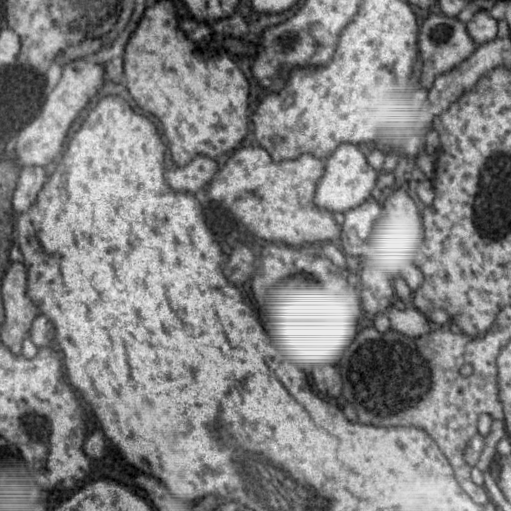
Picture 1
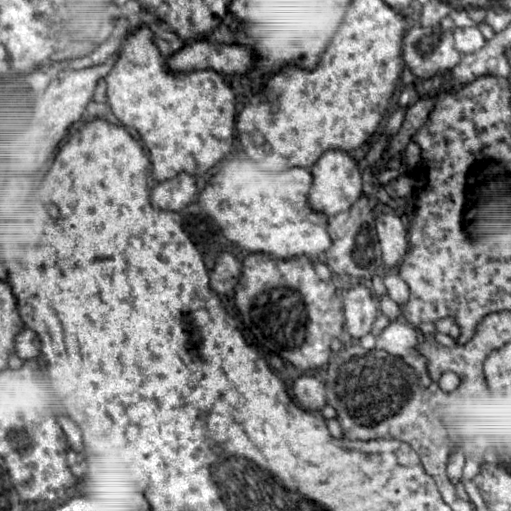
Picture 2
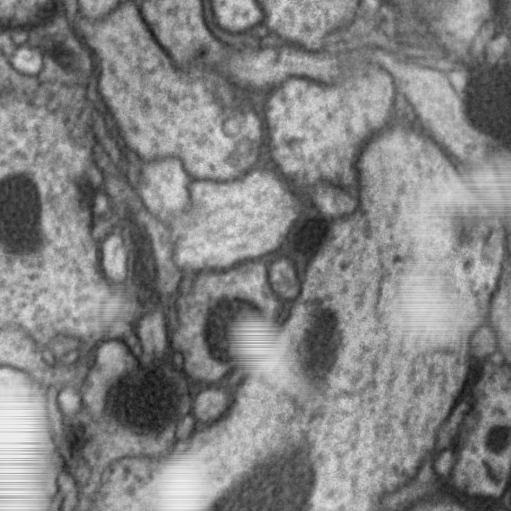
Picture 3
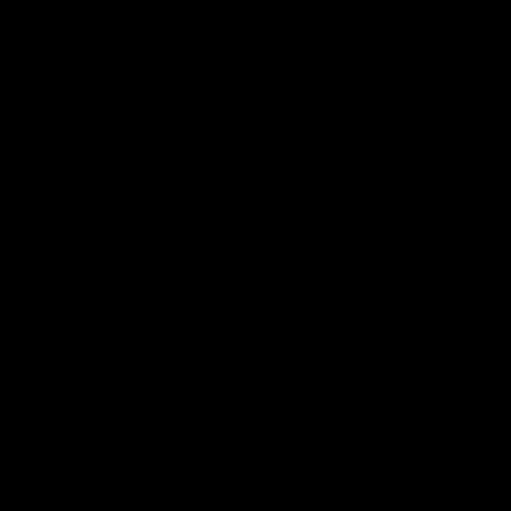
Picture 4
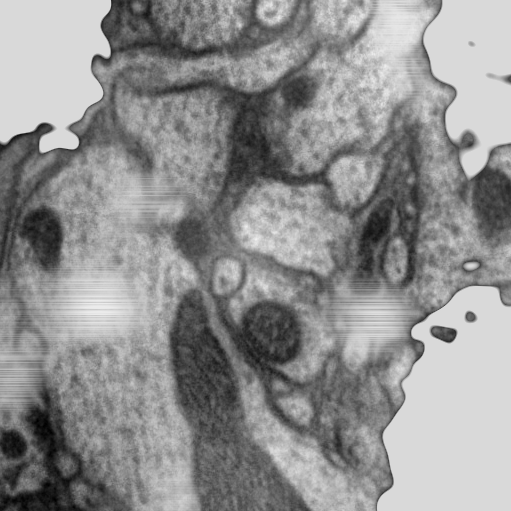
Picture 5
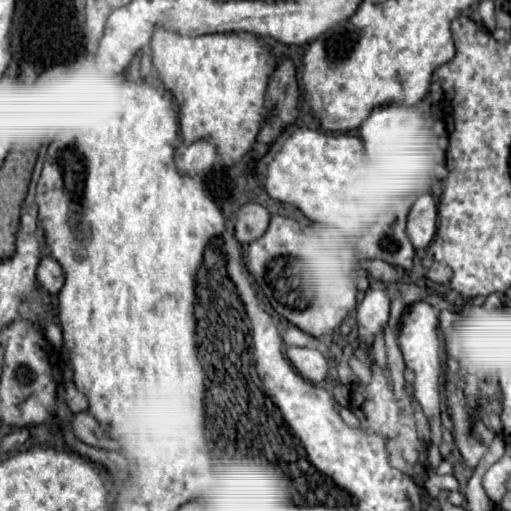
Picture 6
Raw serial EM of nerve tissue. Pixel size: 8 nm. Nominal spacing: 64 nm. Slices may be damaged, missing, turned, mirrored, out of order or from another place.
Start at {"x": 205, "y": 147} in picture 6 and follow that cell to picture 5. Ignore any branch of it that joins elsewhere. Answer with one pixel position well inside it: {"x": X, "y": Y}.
{"x": 168, "y": 213}

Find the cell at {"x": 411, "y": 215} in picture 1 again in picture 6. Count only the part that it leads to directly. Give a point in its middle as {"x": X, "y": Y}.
{"x": 421, "y": 229}

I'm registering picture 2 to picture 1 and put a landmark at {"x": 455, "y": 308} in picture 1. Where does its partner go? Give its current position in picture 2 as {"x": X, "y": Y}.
{"x": 440, "y": 319}

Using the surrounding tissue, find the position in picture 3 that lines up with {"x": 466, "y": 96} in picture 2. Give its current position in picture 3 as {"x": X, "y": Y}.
{"x": 33, "y": 117}

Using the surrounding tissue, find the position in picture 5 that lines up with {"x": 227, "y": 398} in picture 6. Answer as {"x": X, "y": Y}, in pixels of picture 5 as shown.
{"x": 217, "y": 453}

